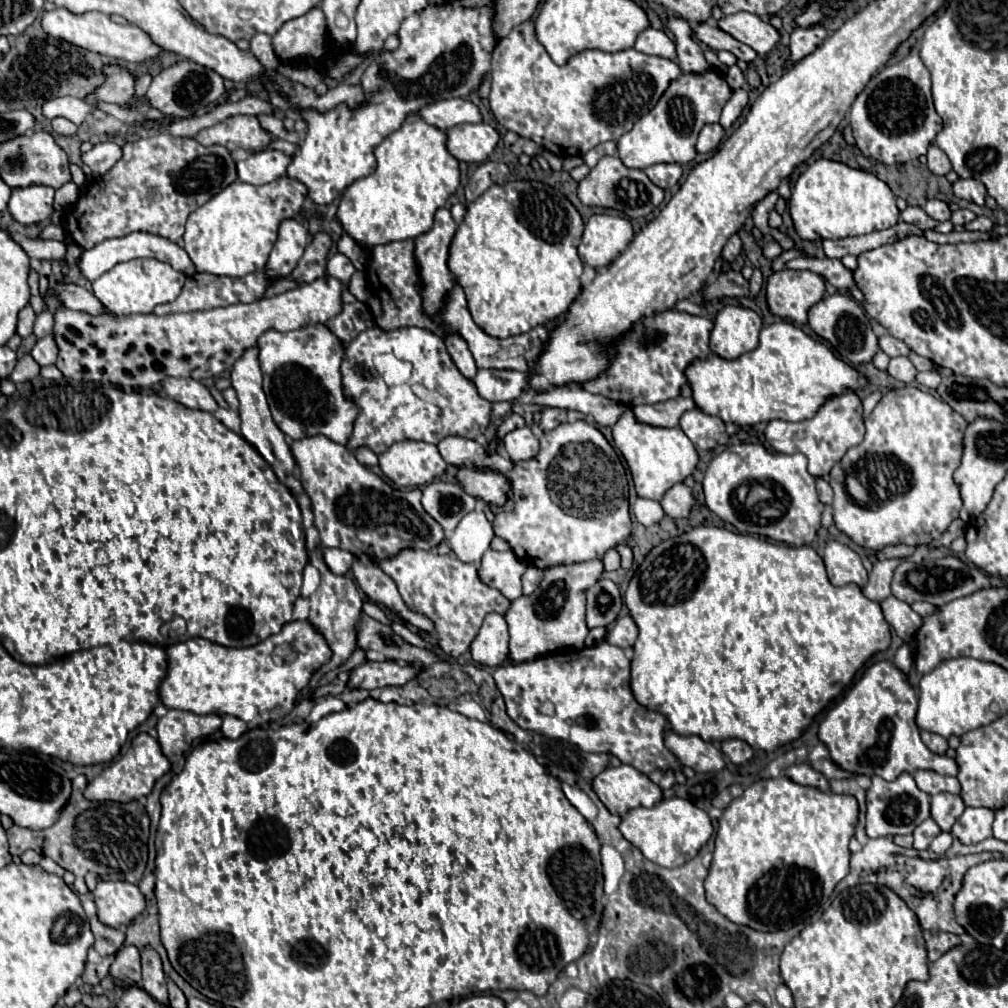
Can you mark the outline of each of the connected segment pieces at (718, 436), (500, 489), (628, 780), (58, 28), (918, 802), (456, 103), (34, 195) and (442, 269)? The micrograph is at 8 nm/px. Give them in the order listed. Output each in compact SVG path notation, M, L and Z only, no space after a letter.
M698 408L682 414L680 428L692 440L692 444L700 450L712 450L712 448L728 442L724 422L720 418L700 412Z
M458 466L456 480L466 494L488 506L506 506L512 492L510 478L498 470L476 470L468 466Z
M628 764L608 766L600 772L592 790L602 800L602 804L618 816L624 816L628 810L638 806L654 806L662 800L662 790L650 782L650 778Z
M54 8L42 18L42 28L60 40L66 40L70 44L76 44L80 48L86 48L96 54L104 54L116 60L126 60L126 62L146 62L156 56L160 56L164 50L152 42L152 38L140 30L134 24L116 24L110 20L110 16L102 12L86 12L86 14L72 14L66 8Z
M900 774L894 782L886 782L878 776L872 778L872 786L866 792L866 834L870 838L912 834L914 828L930 816L930 796L922 792L910 774Z
M464 98L438 100L430 106L420 108L418 116L424 122L436 126L438 130L448 130L452 126L466 124L466 122L482 122L482 116L476 108L476 104L472 104L470 100L464 100Z
M28 186L14 188L8 202L8 212L20 224L38 224L50 218L54 212L54 188L50 186Z
M438 208L436 214L434 214L434 226L420 234L416 238L416 260L418 260L418 268L420 268L420 280L422 280L422 300L424 300L424 312L434 316L440 308L442 308L442 302L444 302L444 296L446 292L454 286L454 276L448 268L448 250L450 250L450 242L456 234L456 222L452 220L452 214L448 208Z

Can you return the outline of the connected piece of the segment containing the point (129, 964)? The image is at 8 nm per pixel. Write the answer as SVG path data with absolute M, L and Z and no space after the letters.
M124 946L118 950L116 960L110 966L110 974L118 980L130 980L140 984L140 952L136 946Z

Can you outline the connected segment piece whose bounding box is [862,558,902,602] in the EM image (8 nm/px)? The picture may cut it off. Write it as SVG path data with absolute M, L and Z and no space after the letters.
M890 558L890 560L876 562L872 572L870 572L868 584L862 588L864 596L874 600L874 602L880 602L880 600L888 598L890 596L890 582L892 582L894 570L900 562L902 562L902 558Z

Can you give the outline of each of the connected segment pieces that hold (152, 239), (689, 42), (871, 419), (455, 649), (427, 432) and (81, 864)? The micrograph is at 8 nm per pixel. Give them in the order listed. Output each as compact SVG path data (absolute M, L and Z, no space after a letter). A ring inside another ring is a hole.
M134 232L134 234L128 234L128 236L122 236L122 238L112 238L112 240L104 240L100 244L96 244L94 248L90 250L82 250L76 266L80 270L80 274L94 282L98 276L102 276L104 272L108 272L112 266L120 264L120 262L128 262L132 258L158 258L158 260L164 260L164 262L170 262L176 270L182 270L186 276L192 276L196 270L188 258L188 254L184 252L184 248L180 248L178 244L166 240L166 238L160 238L160 236L154 236L154 234L144 234L144 232Z
M658 10L658 16L662 18L664 26L668 30L672 30L676 36L676 52L678 52L680 68L684 72L692 72L692 74L706 74L710 70L710 64L706 62L704 52L698 46L698 42L692 38L690 24L678 16L670 18L664 10Z
M900 388L900 390L890 390L886 392L880 402L876 404L876 408L872 410L872 414L866 418L866 438L860 446L852 448L830 472L830 486L834 488L834 524L840 532L844 532L854 544L862 546L862 548L870 548L880 552L886 546L898 546L898 544L908 544L908 546L920 546L920 544L928 544L934 538L942 536L948 526L952 524L952 520L958 518L958 510L962 506L960 500L960 492L958 486L952 480L954 470L958 468L960 456L962 456L962 436L964 436L964 428L966 428L966 420L952 410L946 402L942 402L940 398L922 392L920 388ZM872 454L890 454L894 456L908 472L910 472L910 488L902 492L902 496L894 496L890 500L886 500L882 504L882 508L878 510L868 510L864 508L860 516L848 516L848 492L844 490L844 468L854 466L858 462L858 458L866 458Z
M402 548L398 554L378 560L384 574L388 574L398 586L400 596L406 606L414 612L428 616L438 630L440 648L458 658L470 648L474 634L478 634L486 614L498 612L504 614L510 606L510 600L496 588L486 586L478 576L476 564L464 564L454 554L440 556L432 550Z
M378 326L368 328L362 334L358 334L356 340L346 344L340 370L342 390L346 398L350 398L360 410L360 414L354 420L354 430L346 444L346 448L352 452L366 446L374 454L382 454L388 446L400 440L420 440L430 444L438 444L448 436L480 440L486 426L490 424L492 404L476 392L474 382L466 380L458 372L458 368L446 352L444 340L428 330L398 328L386 332ZM386 352L394 352L400 360L408 360L412 364L412 376L408 384L388 386L378 376L372 364L372 354ZM410 384L424 386L432 394L432 400L420 398L416 392L412 392Z
M78 776L72 780L72 796L60 818L54 826L46 830L28 830L20 826L12 826L8 830L10 854L22 856L28 848L52 858L64 870L74 874L74 890L78 894L86 894L88 888L84 884L86 872L96 872L100 876L122 874L126 882L138 884L142 880L146 860L148 860L148 832L150 820L146 808L140 802L90 802L82 796L86 788L86 778Z

